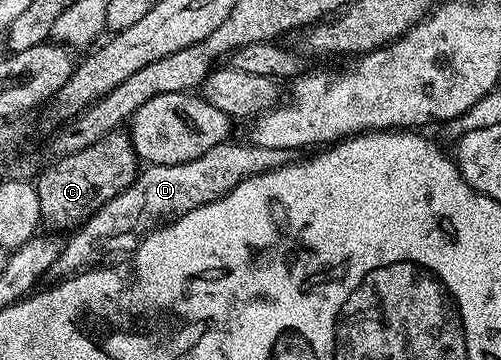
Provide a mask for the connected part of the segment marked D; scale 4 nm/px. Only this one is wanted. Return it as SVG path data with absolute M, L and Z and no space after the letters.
M228 139L192 162L172 166L148 164L130 187L115 197L110 197L68 236L72 236L71 238L63 241L63 250L57 255L50 276L55 279L73 277L84 269L98 266L102 262L99 260L106 253L130 254L151 230L205 203L221 199L226 193L233 191L233 187L253 175L290 165L293 160L292 150L289 149L242 144L238 145L235 139Z

